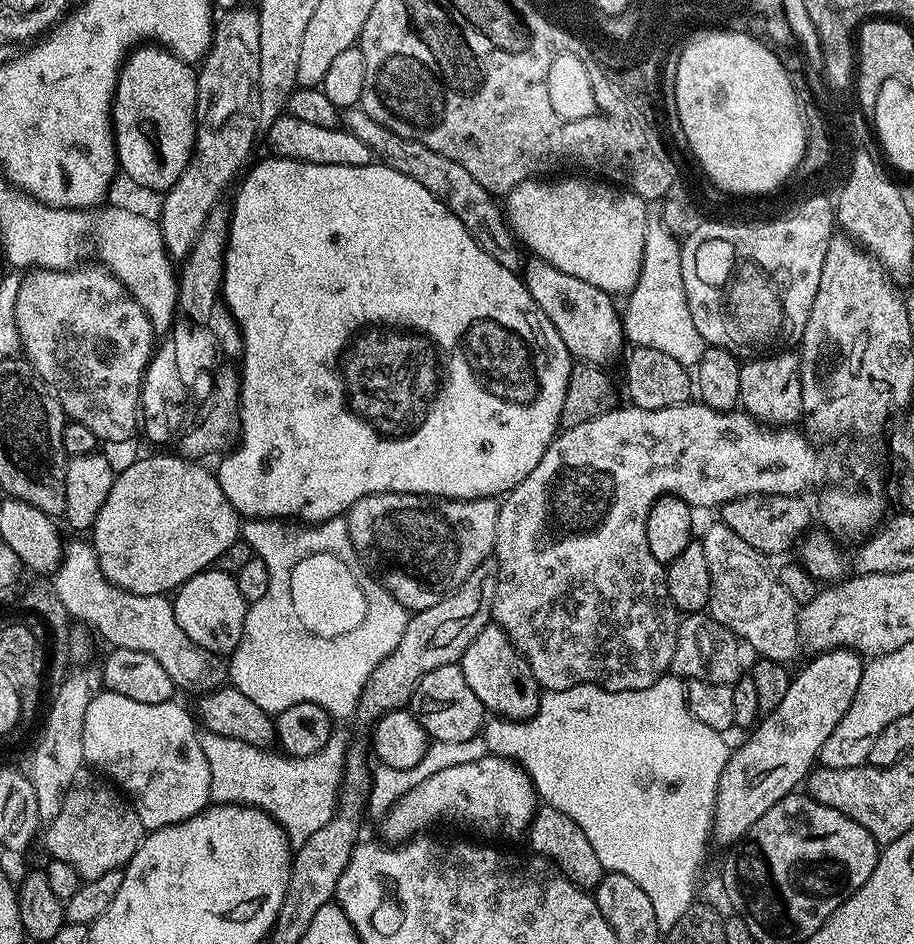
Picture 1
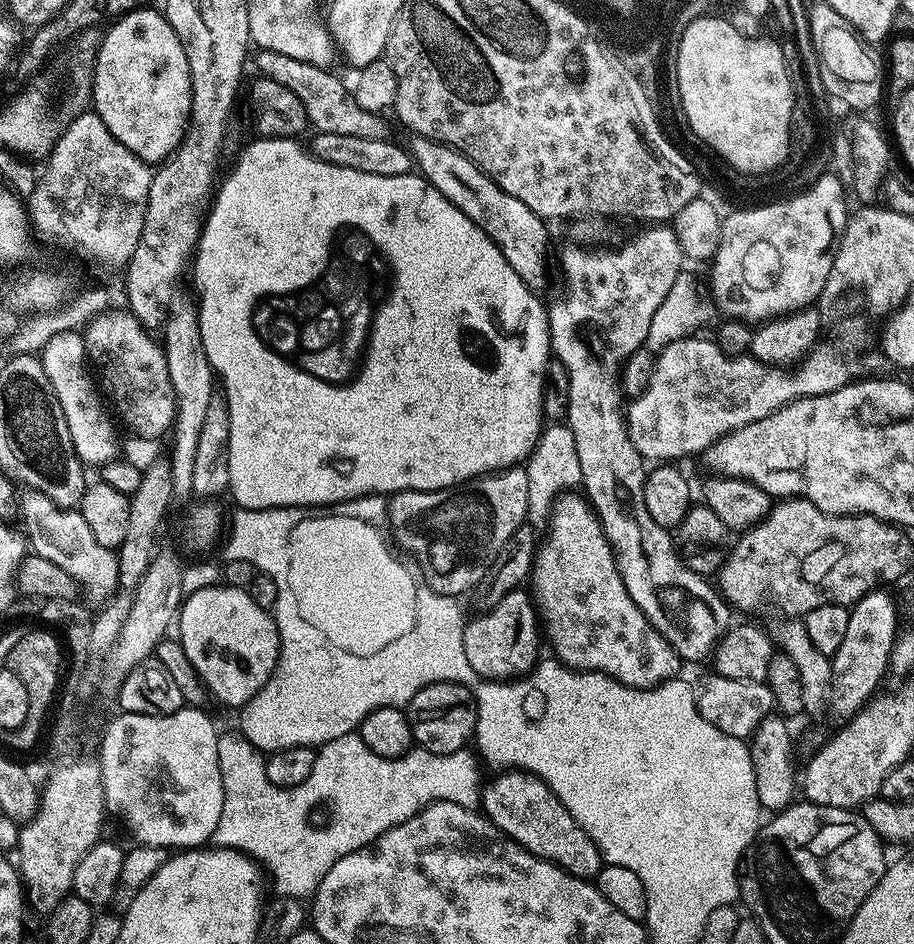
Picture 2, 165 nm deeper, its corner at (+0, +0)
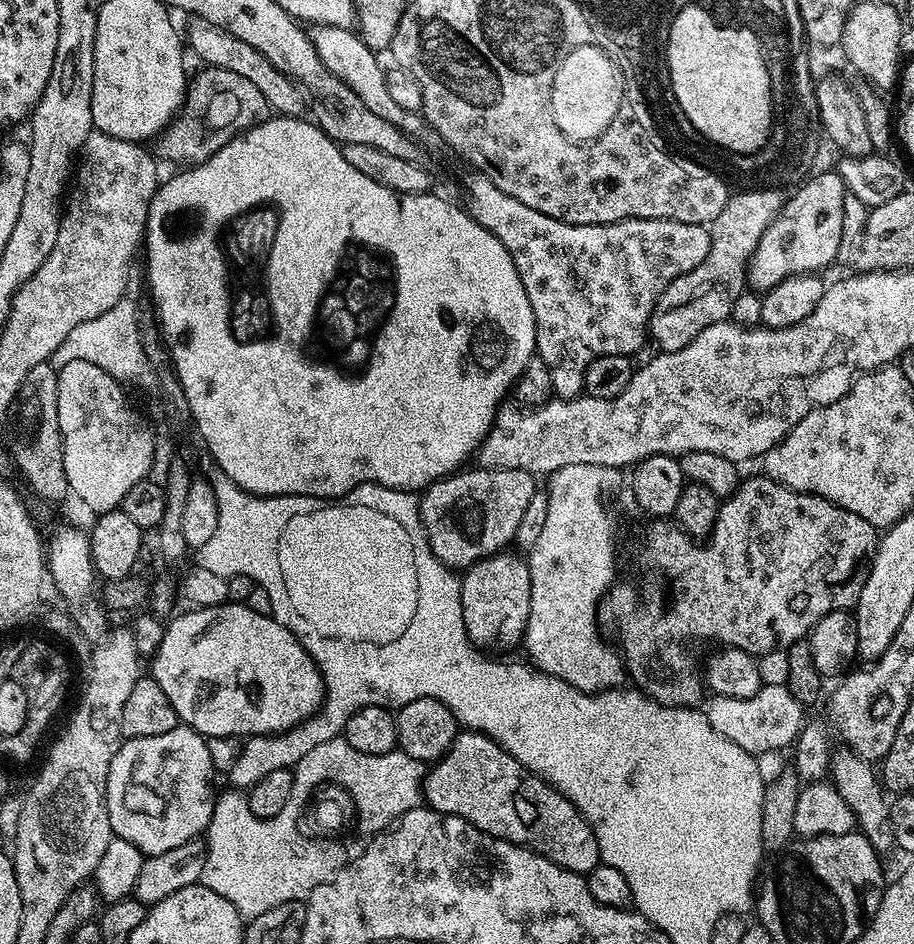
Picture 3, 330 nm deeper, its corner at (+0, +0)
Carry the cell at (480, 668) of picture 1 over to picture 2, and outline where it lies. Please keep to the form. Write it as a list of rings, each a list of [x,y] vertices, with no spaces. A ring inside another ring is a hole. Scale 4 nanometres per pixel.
[[[522,590],[507,592],[490,611],[480,612],[477,617],[477,620],[469,619],[462,628],[464,653],[466,662],[470,662],[470,670],[480,680],[497,682],[527,676],[538,663],[536,651],[540,644],[542,648],[538,618],[529,595]]]

